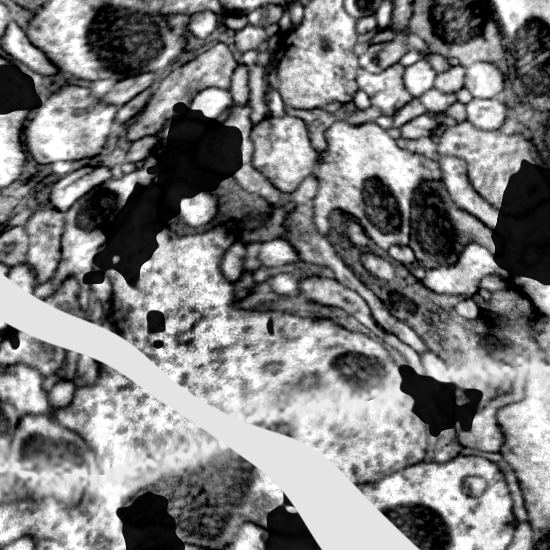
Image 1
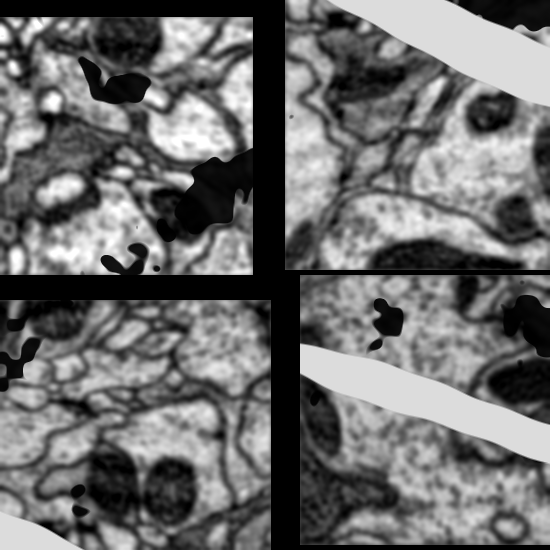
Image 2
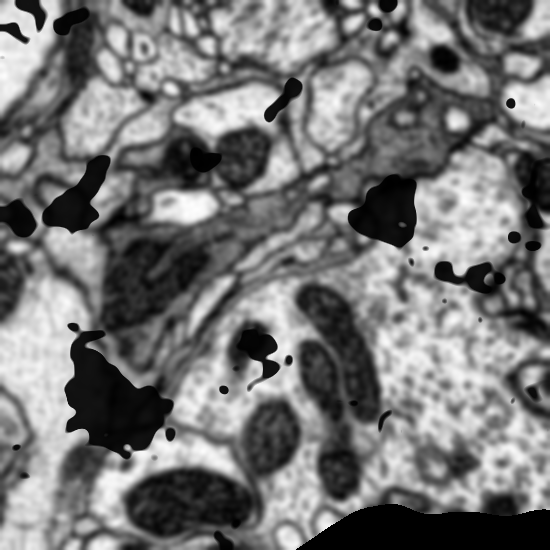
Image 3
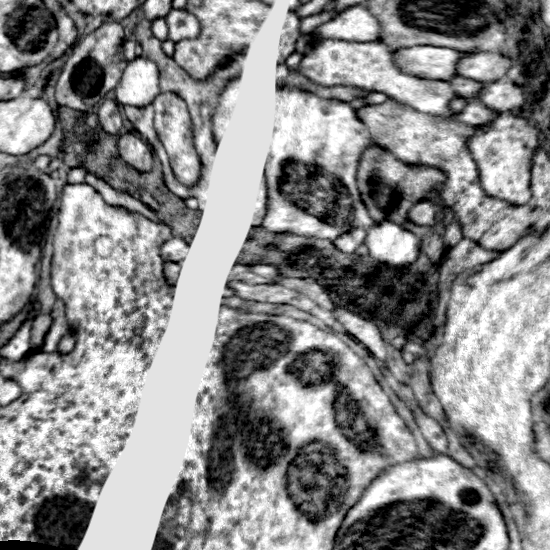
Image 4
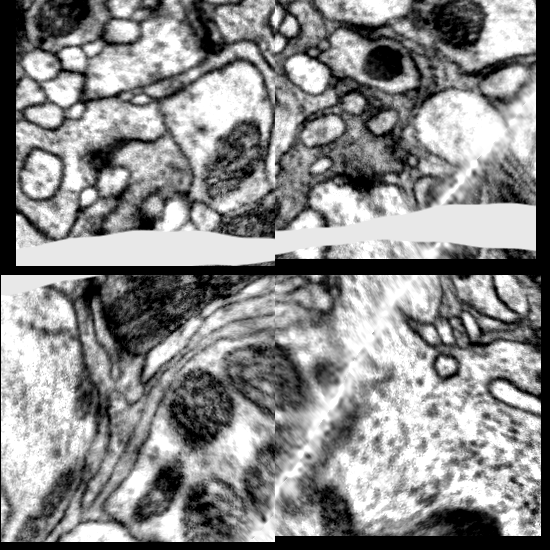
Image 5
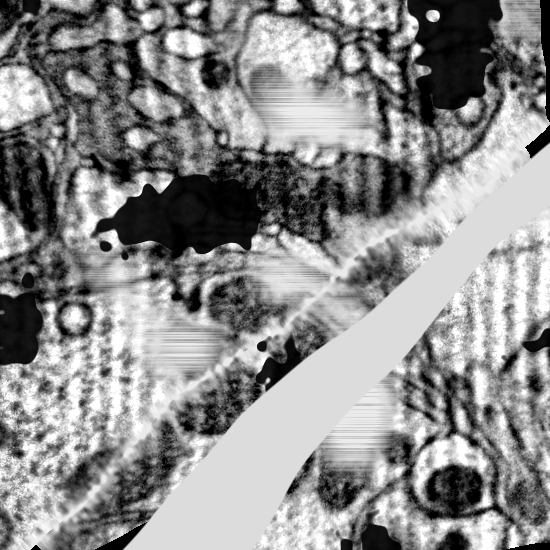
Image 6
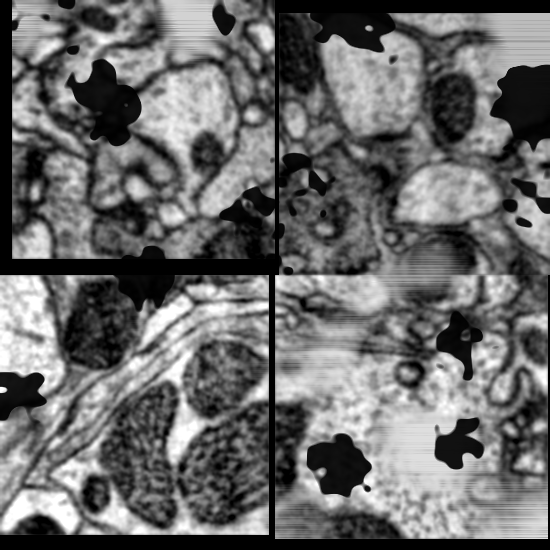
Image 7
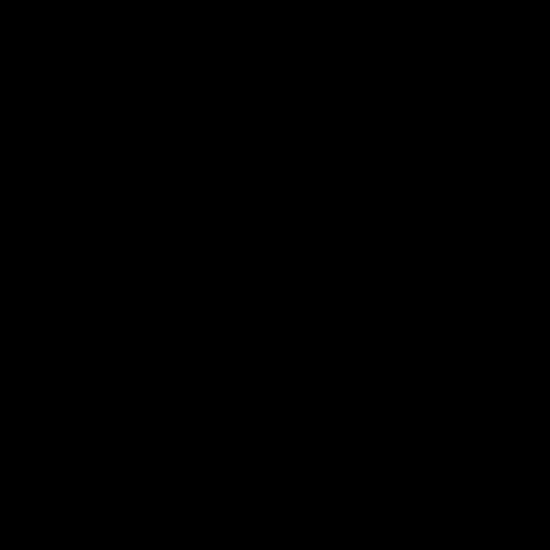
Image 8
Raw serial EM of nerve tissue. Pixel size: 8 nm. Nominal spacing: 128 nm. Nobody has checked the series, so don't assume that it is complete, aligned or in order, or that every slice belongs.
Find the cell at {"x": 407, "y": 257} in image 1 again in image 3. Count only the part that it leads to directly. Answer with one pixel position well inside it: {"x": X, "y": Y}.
{"x": 230, "y": 197}

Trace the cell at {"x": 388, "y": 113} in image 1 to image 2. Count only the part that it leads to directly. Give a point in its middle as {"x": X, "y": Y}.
{"x": 108, "y": 370}

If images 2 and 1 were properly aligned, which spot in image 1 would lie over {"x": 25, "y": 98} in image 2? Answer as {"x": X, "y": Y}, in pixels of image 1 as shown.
{"x": 227, "y": 101}

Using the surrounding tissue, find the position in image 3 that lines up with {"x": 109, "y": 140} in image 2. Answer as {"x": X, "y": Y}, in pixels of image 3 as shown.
{"x": 471, "y": 113}

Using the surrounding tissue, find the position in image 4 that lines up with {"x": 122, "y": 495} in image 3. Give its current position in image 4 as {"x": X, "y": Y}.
{"x": 474, "y": 529}

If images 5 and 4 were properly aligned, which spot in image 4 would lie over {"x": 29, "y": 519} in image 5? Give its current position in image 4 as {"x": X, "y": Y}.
{"x": 500, "y": 453}

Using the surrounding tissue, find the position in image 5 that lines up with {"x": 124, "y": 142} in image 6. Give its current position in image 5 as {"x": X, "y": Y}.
{"x": 354, "y": 163}

